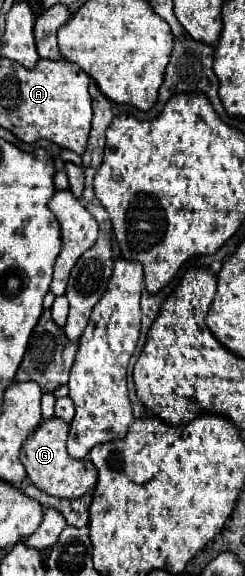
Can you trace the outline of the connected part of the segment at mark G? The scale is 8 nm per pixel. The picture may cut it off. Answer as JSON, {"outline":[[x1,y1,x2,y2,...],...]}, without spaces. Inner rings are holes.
{"outline":[[60,417,42,419,42,423,34,429,34,433,22,445,20,461,26,467,28,479,42,491,60,499,78,499,84,493,94,489,96,467,94,463,88,463,88,461,70,459,66,453,66,439,68,439,68,423,64,423]]}

